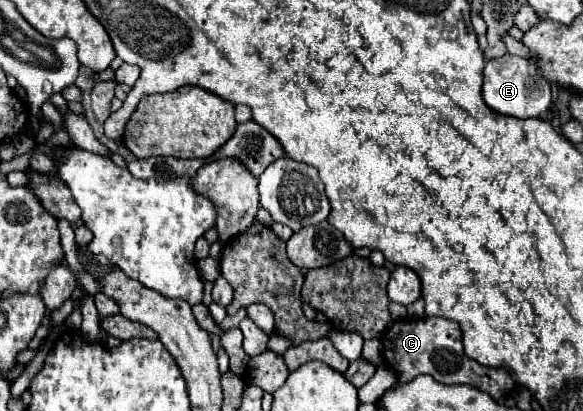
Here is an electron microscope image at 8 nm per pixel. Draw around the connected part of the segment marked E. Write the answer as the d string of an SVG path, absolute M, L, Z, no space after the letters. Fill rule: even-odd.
M503 55L497 59L487 59L485 63L483 99L497 113L513 117L543 117L551 109L551 85L545 77L541 77L539 69L529 59Z

